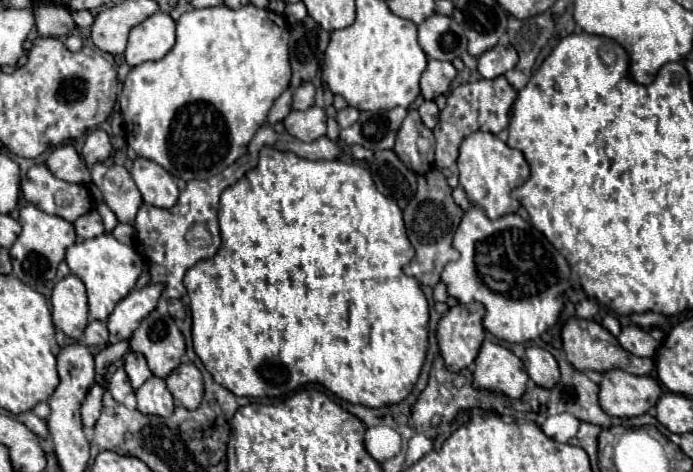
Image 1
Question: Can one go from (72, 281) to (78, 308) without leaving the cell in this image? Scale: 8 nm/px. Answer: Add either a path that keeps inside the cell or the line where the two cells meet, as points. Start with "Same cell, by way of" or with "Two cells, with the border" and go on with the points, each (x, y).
Same cell, by way of (79, 307)

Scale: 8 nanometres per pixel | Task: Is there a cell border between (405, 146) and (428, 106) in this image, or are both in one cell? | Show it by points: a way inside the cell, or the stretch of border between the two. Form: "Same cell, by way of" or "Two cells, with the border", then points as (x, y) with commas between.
Two cells, with the border (417, 110), (419, 112), (420, 118), (422, 119), (422, 122), (429, 129), (433, 129)

